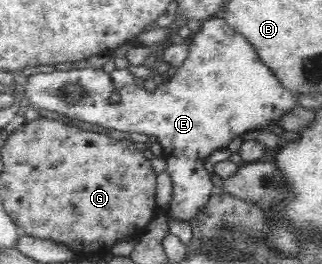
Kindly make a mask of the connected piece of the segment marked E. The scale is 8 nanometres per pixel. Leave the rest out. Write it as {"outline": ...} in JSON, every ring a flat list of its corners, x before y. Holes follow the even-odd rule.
{"outline":[[211,17,203,32,188,42,190,51,169,84,147,92,135,84,118,88,103,69,83,68,41,72,28,77,22,91,33,108,45,108,71,119,91,122,121,132,155,136,162,146,166,172,172,180,173,194,169,213,171,223,189,223,210,202,213,195,211,174,205,170,209,154,223,150,231,140,245,132,263,128,285,118,299,107,298,96,284,88,271,69,259,60,248,40,231,29,225,20],[79,84,86,94,79,100,63,99,61,88]]}

